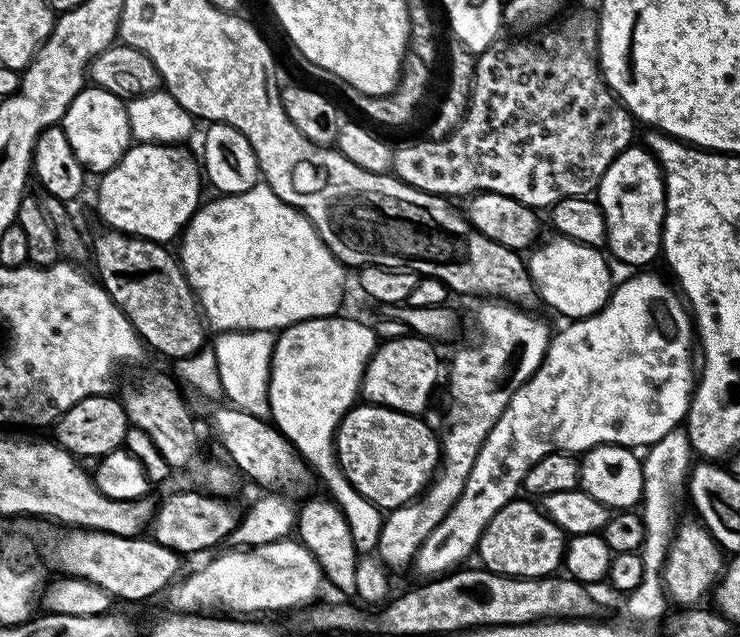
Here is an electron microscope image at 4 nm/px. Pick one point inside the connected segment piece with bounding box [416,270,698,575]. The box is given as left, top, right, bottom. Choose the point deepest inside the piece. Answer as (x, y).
(624, 376)

